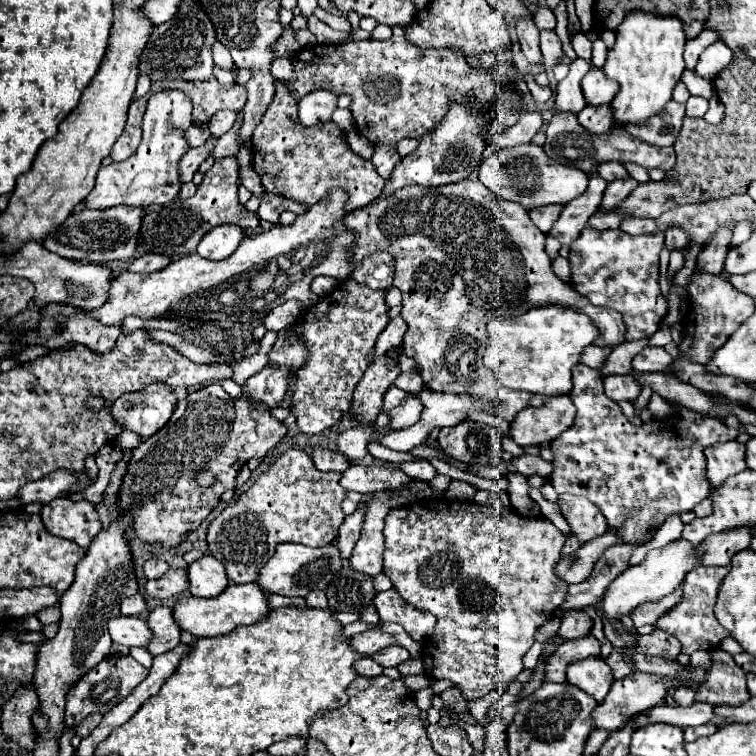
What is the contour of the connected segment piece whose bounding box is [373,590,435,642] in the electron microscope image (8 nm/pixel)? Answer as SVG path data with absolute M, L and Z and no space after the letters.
M395 590L379 592L373 598L373 604L377 608L377 614L381 616L381 622L401 624L413 640L423 642L433 634L435 618L429 612L421 612L421 610L405 604Z

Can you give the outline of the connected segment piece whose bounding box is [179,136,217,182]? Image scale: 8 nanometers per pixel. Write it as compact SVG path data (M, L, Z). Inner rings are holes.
M211 136L203 146L199 146L199 148L191 148L191 150L187 150L187 154L183 156L183 162L181 162L181 174L183 174L183 182L191 182L191 178L193 178L193 174L197 172L197 168L199 168L199 164L203 162L203 160L207 160L207 156L211 154L211 150L213 150L213 146L215 146L215 136Z

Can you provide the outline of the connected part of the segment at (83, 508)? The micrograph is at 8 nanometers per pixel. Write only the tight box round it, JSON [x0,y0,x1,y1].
[39,498,101,548]

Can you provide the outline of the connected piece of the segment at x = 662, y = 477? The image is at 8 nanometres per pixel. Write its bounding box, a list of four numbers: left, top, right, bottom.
[549,364,739,542]

